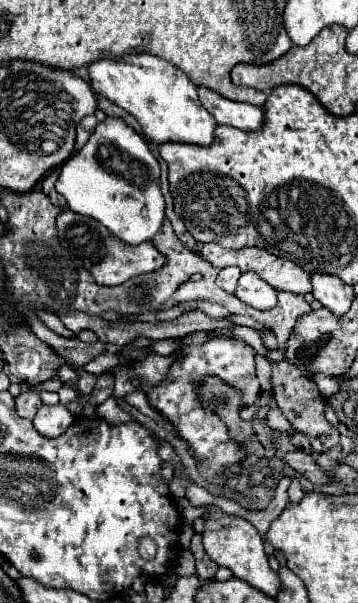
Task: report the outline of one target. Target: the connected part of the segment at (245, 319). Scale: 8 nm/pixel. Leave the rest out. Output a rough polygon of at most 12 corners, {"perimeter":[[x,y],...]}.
{"perimeter":[[232,314],[225,318],[255,330],[270,329],[248,316]]}

